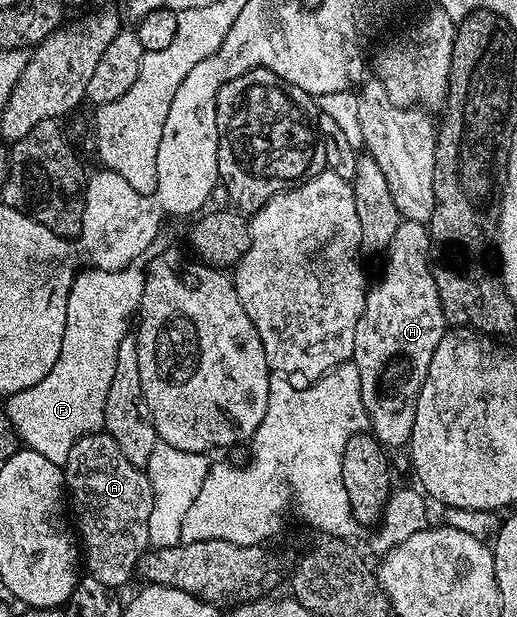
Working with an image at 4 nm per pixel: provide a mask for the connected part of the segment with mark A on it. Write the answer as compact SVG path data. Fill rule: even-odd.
M106 430L73 442L69 458L61 467L86 571L106 588L119 590L131 575L136 575L139 560L149 548L153 486L147 473L121 454L121 446Z

